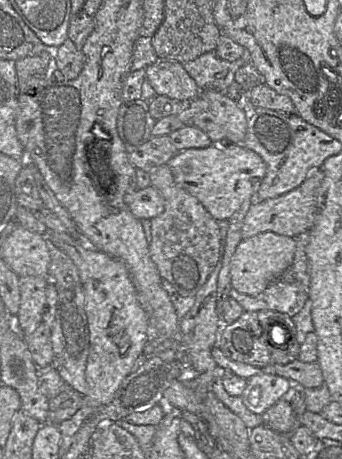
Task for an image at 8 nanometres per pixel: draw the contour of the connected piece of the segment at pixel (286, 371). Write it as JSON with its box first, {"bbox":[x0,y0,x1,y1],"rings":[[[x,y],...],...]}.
{"bbox":[263,358,324,388],"rings":[[[298,358],[287,363],[269,363],[263,367],[263,373],[286,377],[292,384],[304,388],[317,388],[324,384],[323,373],[319,363],[303,362]]]}

